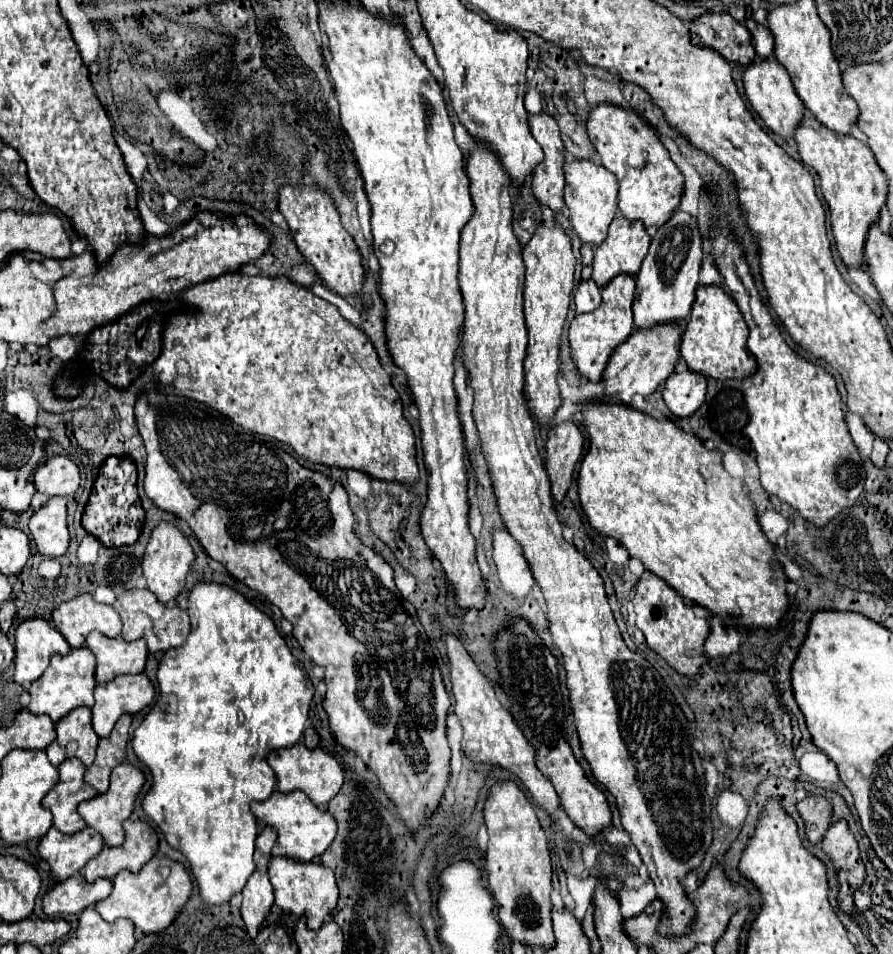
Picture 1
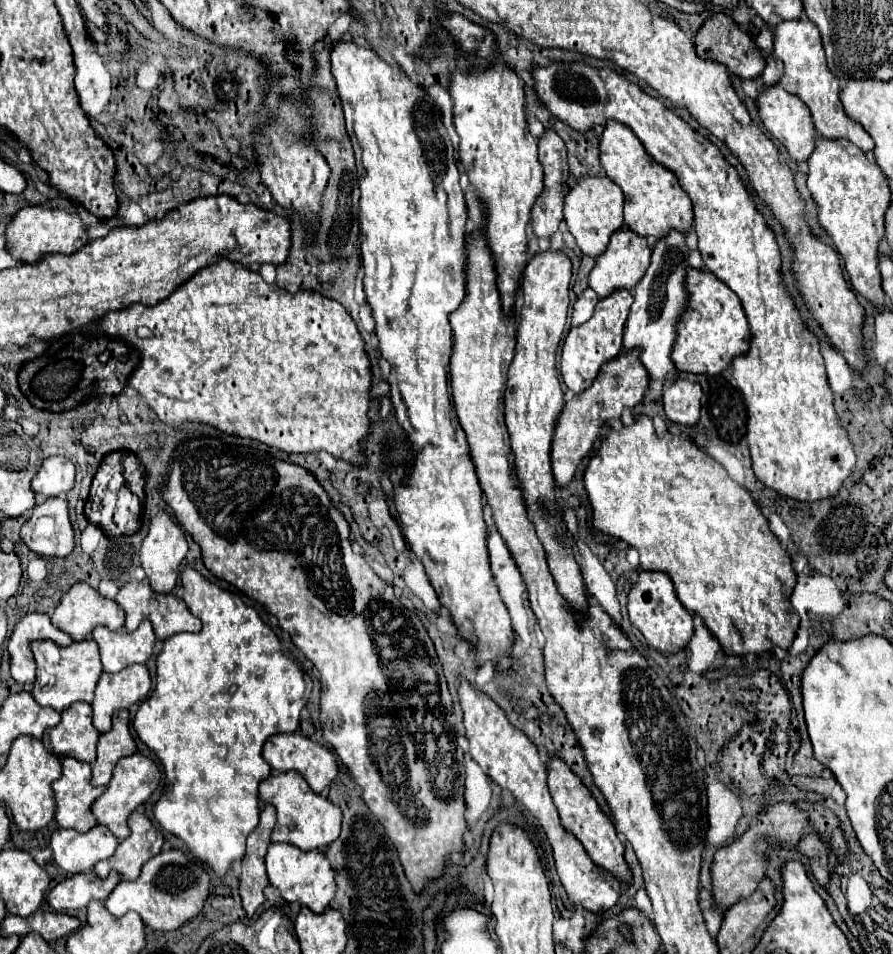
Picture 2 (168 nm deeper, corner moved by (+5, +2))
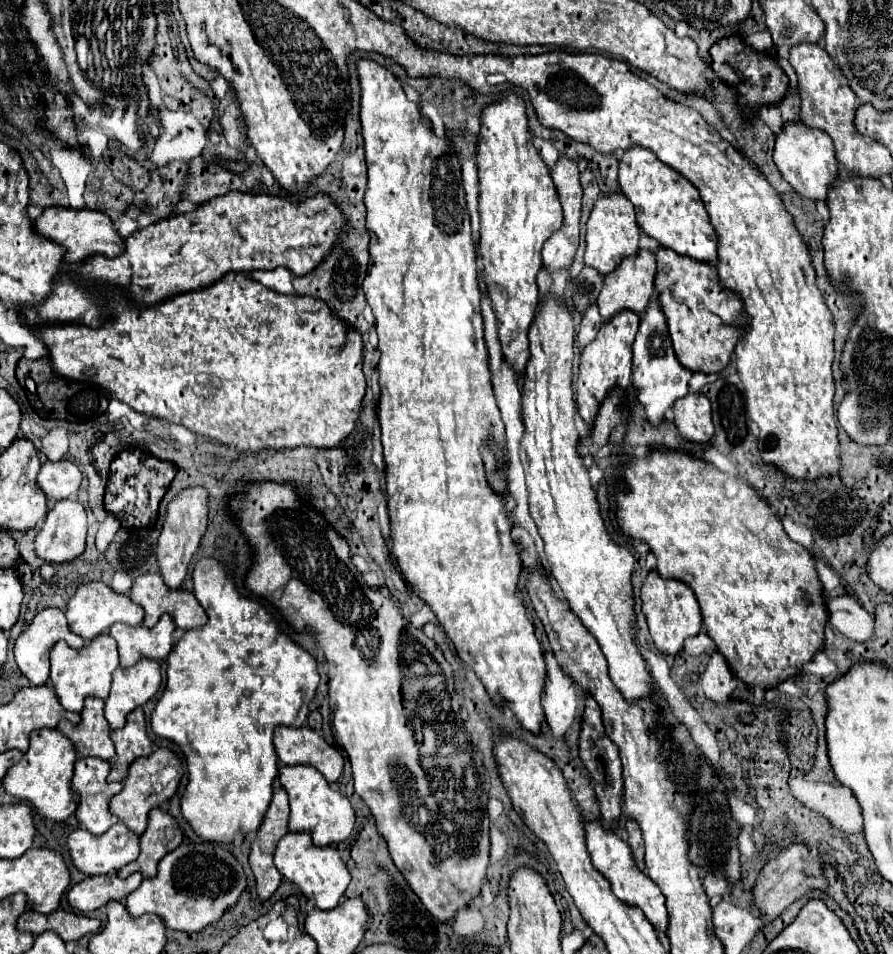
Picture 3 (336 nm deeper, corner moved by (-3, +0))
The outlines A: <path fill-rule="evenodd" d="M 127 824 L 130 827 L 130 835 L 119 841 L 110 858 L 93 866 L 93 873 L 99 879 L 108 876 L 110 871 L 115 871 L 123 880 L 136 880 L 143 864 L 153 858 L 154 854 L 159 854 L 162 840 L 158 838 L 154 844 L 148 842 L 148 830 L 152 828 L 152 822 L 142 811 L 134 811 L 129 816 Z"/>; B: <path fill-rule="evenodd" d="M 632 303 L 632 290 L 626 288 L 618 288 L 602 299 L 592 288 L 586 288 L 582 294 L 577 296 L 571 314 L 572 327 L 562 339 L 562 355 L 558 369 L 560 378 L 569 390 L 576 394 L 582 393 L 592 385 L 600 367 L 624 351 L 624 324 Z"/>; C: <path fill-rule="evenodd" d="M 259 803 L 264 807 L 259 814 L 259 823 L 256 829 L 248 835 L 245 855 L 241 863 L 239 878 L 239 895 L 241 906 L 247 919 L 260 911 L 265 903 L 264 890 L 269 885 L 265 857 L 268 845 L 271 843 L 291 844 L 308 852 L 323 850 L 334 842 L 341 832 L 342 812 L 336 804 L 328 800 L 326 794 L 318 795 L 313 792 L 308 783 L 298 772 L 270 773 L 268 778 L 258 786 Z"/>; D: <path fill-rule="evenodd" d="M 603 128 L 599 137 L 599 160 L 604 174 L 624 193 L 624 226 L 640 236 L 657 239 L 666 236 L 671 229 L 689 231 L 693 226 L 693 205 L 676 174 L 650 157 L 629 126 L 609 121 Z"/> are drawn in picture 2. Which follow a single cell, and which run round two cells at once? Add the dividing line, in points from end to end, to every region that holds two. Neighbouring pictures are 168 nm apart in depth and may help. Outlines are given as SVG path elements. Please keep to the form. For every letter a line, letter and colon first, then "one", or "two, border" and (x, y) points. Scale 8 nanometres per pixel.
A: one
B: two, border (601, 299), (594, 306), (590, 317), (581, 324), (572, 327)
C: two, border (264, 805), (271, 804), (276, 812), (275, 825), (270, 834), (271, 842)
D: one

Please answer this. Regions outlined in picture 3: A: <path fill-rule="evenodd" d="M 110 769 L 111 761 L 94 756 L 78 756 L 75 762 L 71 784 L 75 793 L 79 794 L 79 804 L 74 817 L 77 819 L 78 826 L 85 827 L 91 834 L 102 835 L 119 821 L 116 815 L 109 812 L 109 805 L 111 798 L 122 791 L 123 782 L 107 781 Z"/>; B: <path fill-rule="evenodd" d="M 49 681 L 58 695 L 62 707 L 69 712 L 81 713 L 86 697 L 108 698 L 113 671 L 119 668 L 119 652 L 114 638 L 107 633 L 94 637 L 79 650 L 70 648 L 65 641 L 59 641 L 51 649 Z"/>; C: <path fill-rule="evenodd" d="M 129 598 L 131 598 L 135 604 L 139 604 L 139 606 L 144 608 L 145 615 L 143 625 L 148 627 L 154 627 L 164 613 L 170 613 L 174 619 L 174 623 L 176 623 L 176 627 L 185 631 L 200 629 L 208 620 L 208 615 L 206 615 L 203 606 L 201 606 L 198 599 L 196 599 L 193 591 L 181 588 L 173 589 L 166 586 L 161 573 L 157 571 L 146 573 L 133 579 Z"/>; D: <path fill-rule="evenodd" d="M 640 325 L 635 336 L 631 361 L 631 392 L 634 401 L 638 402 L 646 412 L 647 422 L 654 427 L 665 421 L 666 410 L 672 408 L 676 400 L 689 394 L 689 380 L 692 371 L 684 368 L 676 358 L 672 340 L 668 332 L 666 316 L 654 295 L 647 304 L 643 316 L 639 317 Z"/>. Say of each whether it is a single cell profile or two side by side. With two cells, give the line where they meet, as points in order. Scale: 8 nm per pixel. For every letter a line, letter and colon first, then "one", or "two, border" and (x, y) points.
A: one
B: one
C: one
D: one

